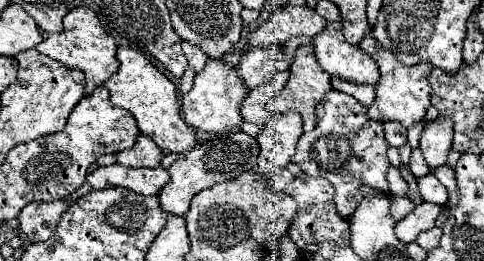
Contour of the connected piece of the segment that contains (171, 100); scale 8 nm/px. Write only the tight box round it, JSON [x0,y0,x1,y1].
[104,48,196,154]

